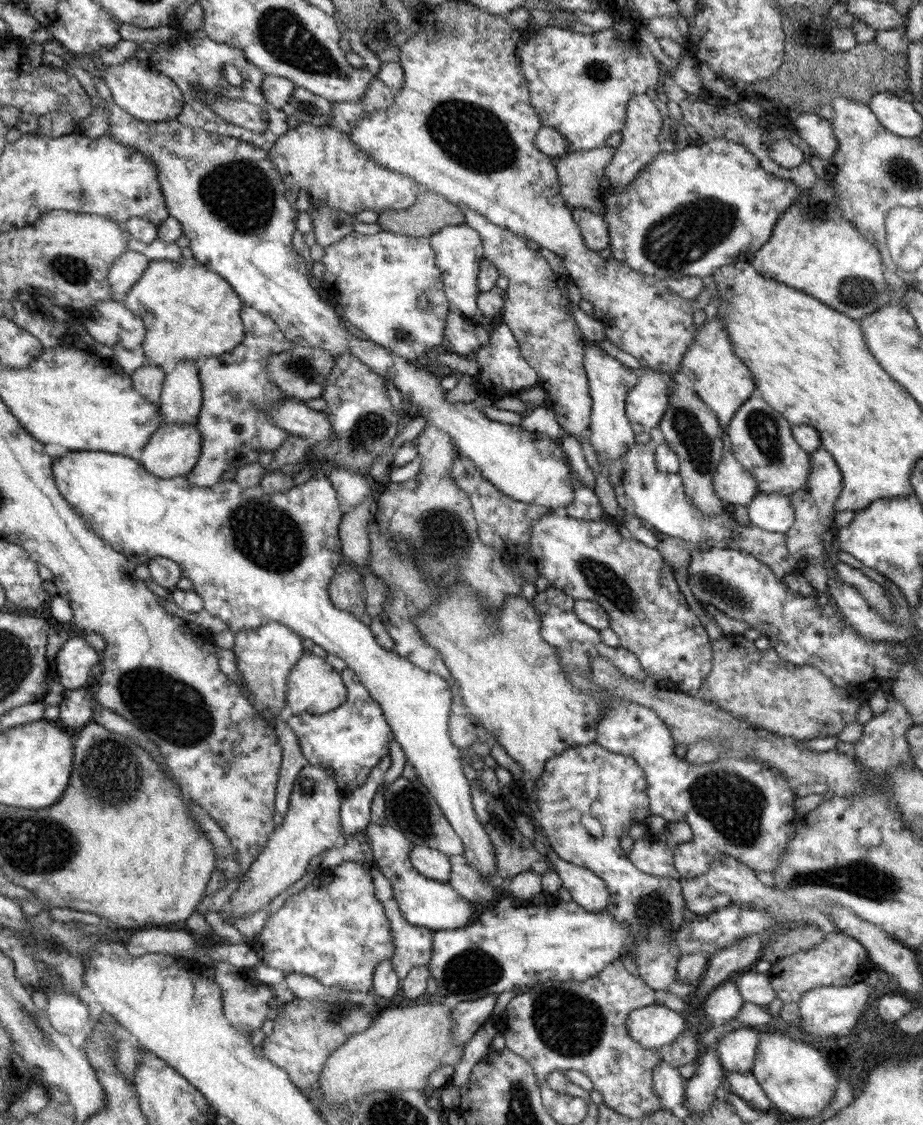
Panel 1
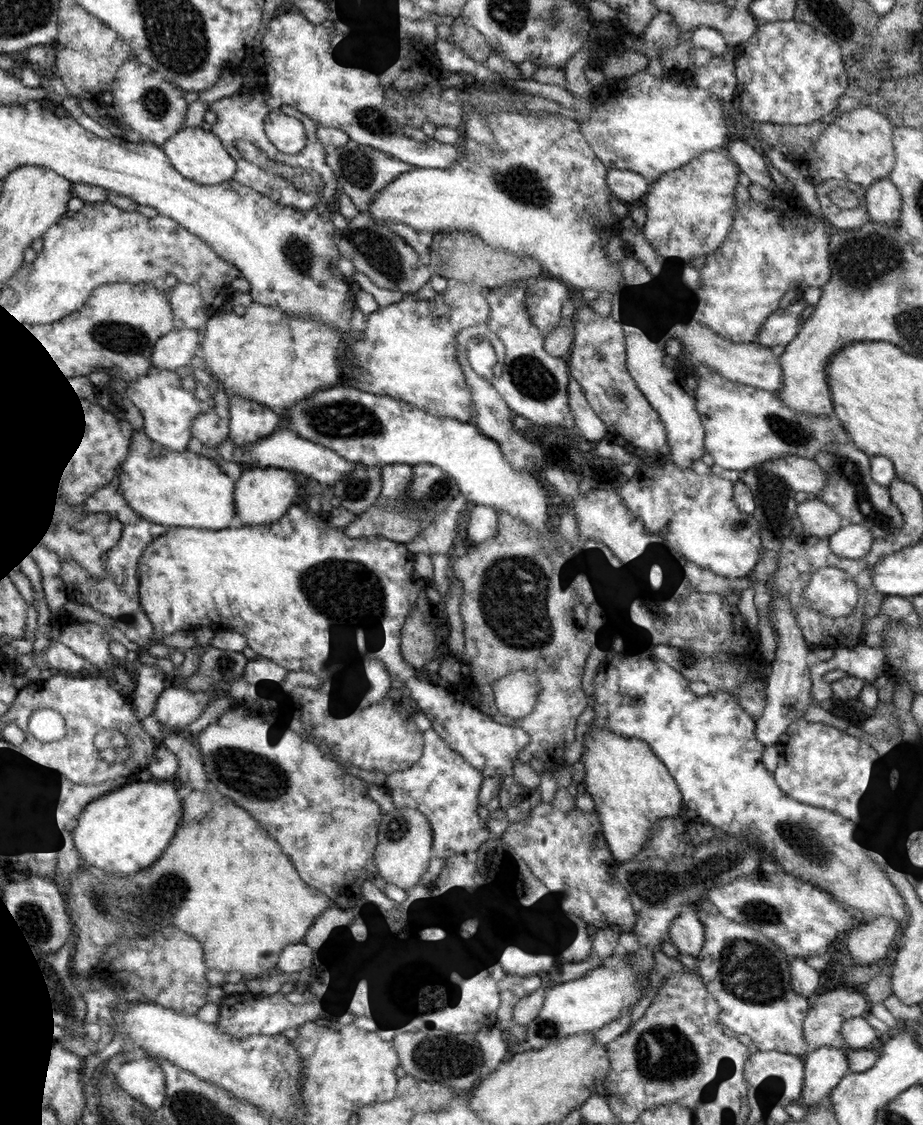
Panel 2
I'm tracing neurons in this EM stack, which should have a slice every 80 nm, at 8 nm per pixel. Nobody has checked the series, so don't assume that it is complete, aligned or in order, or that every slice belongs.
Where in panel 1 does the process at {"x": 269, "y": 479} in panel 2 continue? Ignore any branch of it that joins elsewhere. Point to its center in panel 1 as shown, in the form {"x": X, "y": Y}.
{"x": 175, "y": 448}

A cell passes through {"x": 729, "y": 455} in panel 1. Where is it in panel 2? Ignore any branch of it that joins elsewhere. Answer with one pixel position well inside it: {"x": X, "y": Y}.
{"x": 819, "y": 519}

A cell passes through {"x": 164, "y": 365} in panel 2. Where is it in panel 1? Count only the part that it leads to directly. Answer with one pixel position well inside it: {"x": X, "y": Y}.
{"x": 131, "y": 267}

